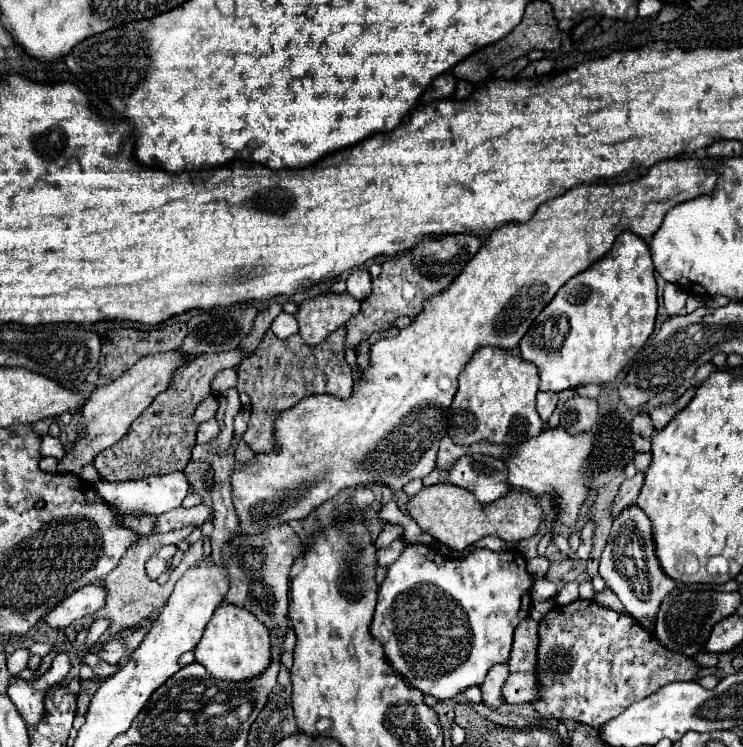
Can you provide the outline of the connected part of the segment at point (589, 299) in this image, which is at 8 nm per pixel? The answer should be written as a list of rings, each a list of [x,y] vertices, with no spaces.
[[[624,230],[600,262],[570,278],[536,316],[520,340],[520,358],[538,368],[542,392],[562,392],[580,384],[610,384],[654,332],[656,310],[650,248],[640,236]]]

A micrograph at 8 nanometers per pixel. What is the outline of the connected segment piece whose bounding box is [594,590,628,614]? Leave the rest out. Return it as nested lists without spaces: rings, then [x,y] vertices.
[[[604,590],[604,592],[598,592],[598,594],[594,596],[594,600],[596,600],[600,606],[612,608],[612,610],[616,610],[616,612],[620,612],[620,614],[628,614],[628,612],[626,612],[626,608],[620,604],[618,596],[616,596],[612,590]]]

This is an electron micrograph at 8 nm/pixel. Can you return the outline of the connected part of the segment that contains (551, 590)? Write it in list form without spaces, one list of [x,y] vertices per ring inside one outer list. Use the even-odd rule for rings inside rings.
[[[536,580],[532,586],[532,600],[534,602],[544,602],[550,600],[552,596],[556,596],[556,586],[548,580]]]

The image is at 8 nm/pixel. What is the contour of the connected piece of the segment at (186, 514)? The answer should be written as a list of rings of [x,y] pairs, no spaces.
[[[198,504],[192,508],[176,508],[172,512],[166,512],[158,516],[158,532],[170,532],[184,526],[202,526],[206,520],[214,518],[214,512],[206,504]]]

